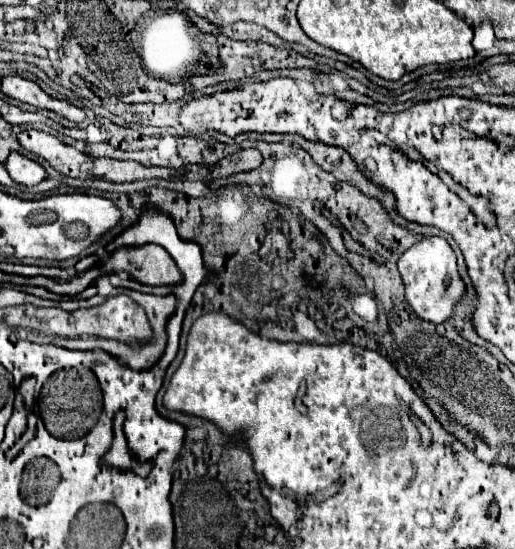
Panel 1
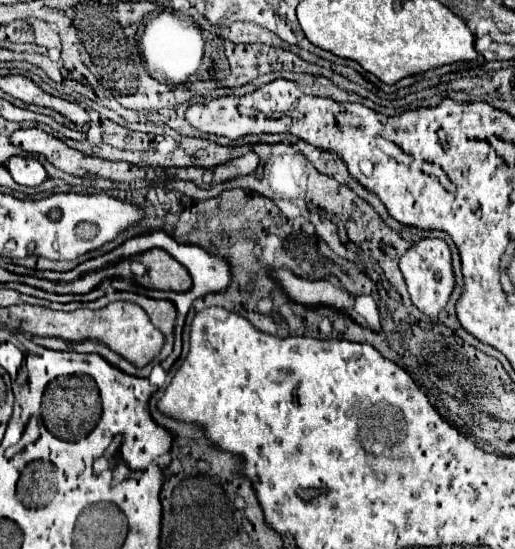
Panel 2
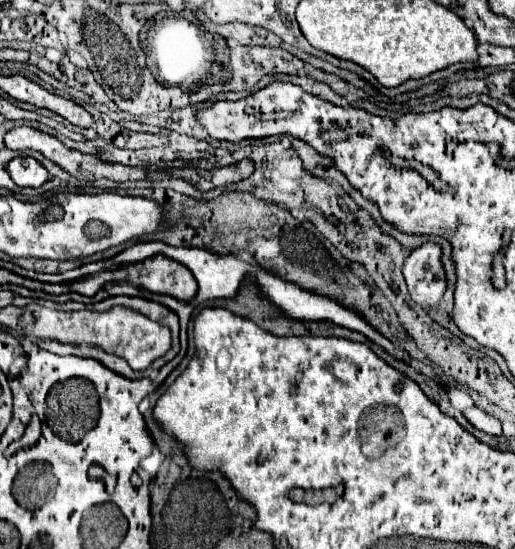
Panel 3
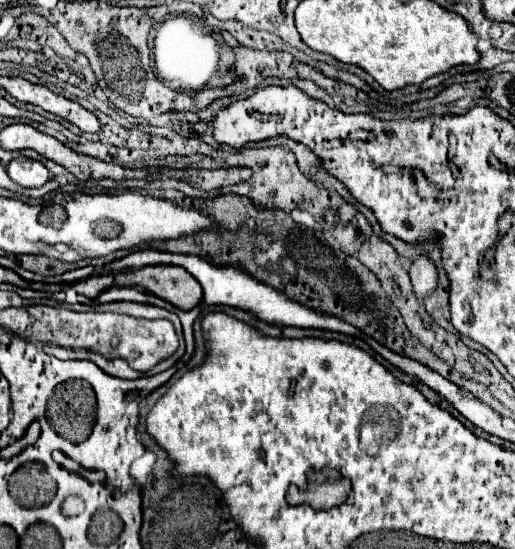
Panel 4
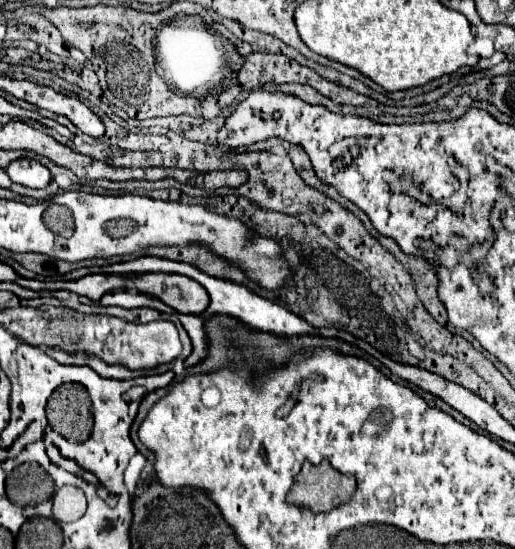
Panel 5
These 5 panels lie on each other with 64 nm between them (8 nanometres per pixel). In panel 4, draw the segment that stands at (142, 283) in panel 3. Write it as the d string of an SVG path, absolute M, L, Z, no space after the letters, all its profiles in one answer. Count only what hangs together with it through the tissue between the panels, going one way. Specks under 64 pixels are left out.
M176 266L144 268L144 280L136 282L144 282L134 284L136 288L152 292L180 310L192 310L202 302L204 296L200 284L196 284L196 280L188 272L184 272L184 268Z

